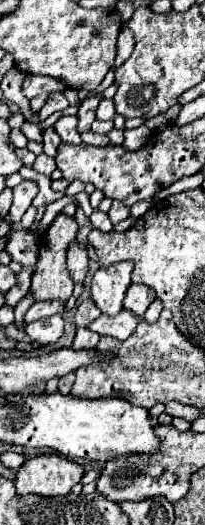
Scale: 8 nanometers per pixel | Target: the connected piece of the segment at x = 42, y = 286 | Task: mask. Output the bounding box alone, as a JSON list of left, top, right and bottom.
[31,212,77,302]

